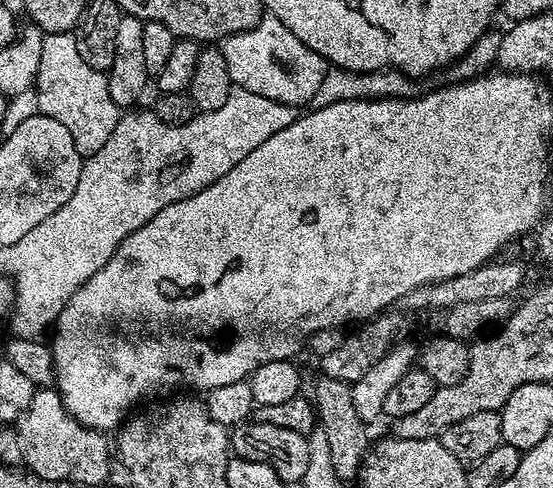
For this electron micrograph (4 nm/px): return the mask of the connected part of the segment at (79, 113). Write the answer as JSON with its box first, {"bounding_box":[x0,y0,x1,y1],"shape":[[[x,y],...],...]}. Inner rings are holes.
{"bounding_box":[33,33,121,154],"shape":[[[74,33],[49,34],[41,48],[41,68],[35,77],[33,95],[38,113],[53,116],[69,128],[79,153],[96,154],[117,128],[121,107],[115,102],[107,83],[107,74],[81,60]]]}

